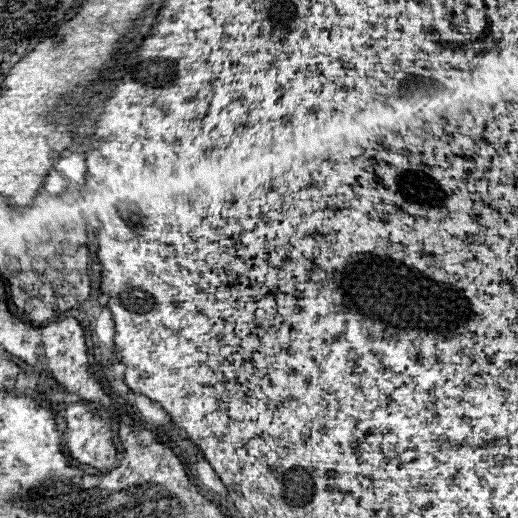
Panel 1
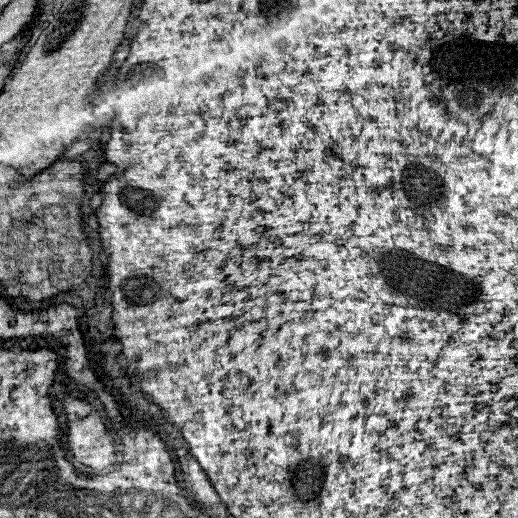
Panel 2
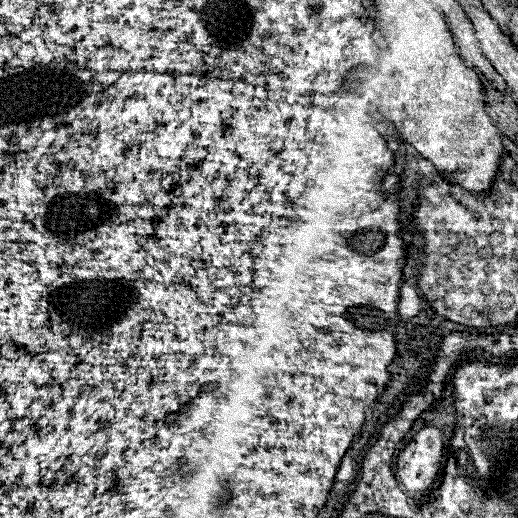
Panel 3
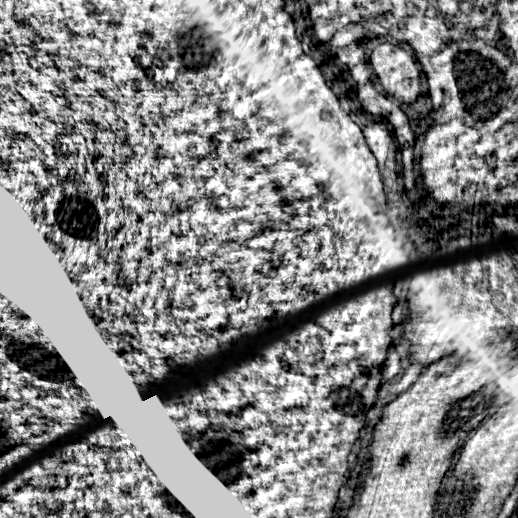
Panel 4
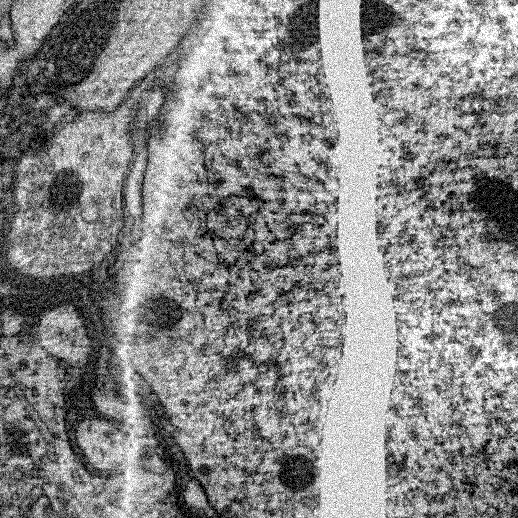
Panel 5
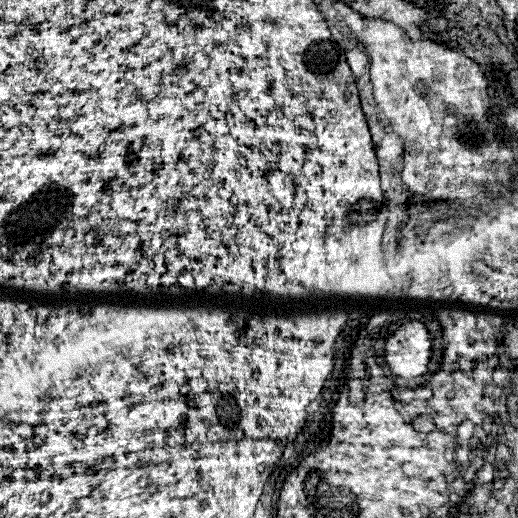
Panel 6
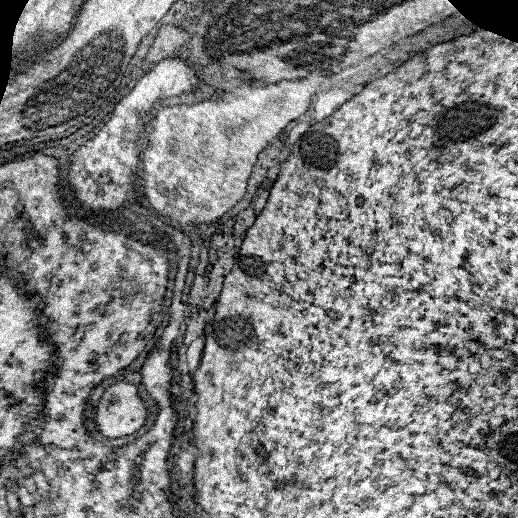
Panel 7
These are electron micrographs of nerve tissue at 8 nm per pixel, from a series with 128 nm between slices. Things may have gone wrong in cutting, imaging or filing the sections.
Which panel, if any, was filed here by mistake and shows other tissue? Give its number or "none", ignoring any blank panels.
none

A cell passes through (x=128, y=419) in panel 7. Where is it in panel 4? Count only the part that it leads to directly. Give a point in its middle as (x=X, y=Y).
(x=397, y=72)

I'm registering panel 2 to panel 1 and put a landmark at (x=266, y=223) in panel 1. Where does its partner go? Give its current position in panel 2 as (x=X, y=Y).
(x=283, y=204)

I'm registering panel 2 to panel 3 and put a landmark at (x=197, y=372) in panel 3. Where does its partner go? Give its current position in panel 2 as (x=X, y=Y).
(x=348, y=340)

